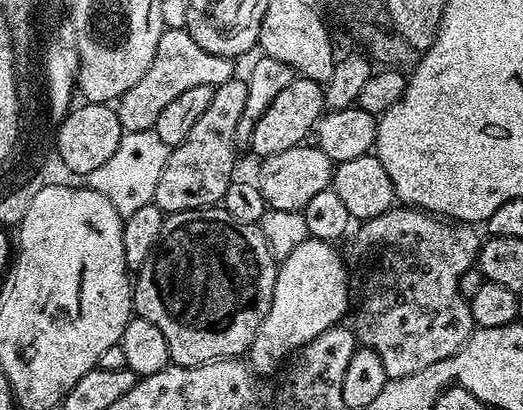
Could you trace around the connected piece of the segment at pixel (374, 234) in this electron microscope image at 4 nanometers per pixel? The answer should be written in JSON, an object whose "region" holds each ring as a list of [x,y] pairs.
{"region":[[[392,206],[388,212],[381,214],[377,218],[372,220],[364,220],[358,225],[359,228],[359,244],[363,248],[379,248],[382,244],[387,244],[391,240],[391,232],[427,232],[423,236],[424,244],[423,248],[427,252],[418,252],[417,249],[411,248],[407,253],[403,253],[399,248],[383,248],[375,256],[375,269],[367,276],[367,281],[363,284],[363,301],[358,304],[354,309],[355,312],[355,324],[353,323],[353,331],[355,334],[355,339],[364,348],[372,348],[377,354],[377,358],[381,358],[381,363],[385,365],[385,374],[388,380],[400,380],[405,378],[409,374],[417,374],[421,370],[425,370],[425,366],[433,366],[433,362],[441,362],[441,358],[449,358],[452,354],[457,351],[460,346],[465,343],[471,336],[472,332],[475,331],[477,325],[475,319],[471,317],[470,307],[465,306],[464,301],[459,295],[459,286],[456,283],[457,268],[454,268],[451,263],[454,262],[455,256],[451,252],[443,253],[446,248],[451,248],[455,244],[455,240],[451,235],[454,234],[456,225],[454,223],[448,222],[446,219],[440,218],[432,213],[422,211],[417,208],[412,208],[410,206]]]}

